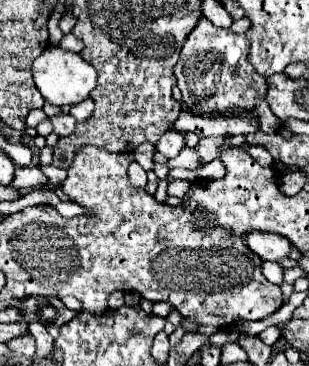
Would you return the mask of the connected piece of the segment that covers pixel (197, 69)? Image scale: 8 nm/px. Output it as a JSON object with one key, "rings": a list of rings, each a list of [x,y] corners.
{"rings":[[[206,18],[198,20],[198,24],[188,34],[182,46],[180,60],[174,68],[182,100],[192,110],[192,114],[196,116],[226,114],[236,106],[252,110],[254,100],[258,96],[262,98],[266,96],[266,78],[252,68],[246,56],[248,56],[248,38],[244,34],[232,34],[228,30],[220,30]]]}

